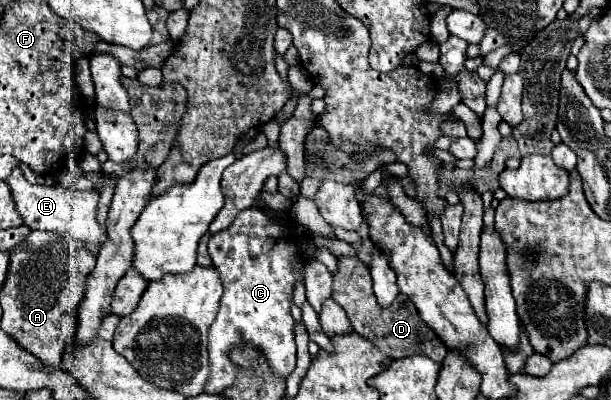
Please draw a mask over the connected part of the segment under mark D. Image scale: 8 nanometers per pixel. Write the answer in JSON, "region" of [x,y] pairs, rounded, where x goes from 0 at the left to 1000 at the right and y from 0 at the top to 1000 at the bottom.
{"region":[[[576,640],[553,645],[553,675],[547,680],[547,710],[543,710],[543,745],[566,775],[576,820],[589,840],[615,860],[615,870],[622,870],[642,900],[664,895],[674,885],[694,885],[720,910],[733,885],[730,860],[710,835],[707,820],[694,810],[694,800],[687,795],[681,765],[668,740],[651,735],[642,765],[632,765],[632,770],[625,770],[615,755],[615,740],[609,730],[606,675],[586,645],[576,645]]]}

